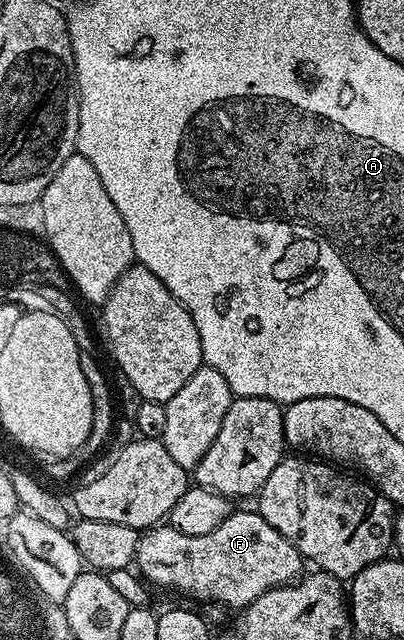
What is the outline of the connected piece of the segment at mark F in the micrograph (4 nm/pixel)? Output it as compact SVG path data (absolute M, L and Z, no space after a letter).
M255 509L232 510L231 516L221 521L213 533L201 533L201 537L181 533L170 525L144 530L139 537L135 563L138 574L148 584L172 587L183 595L212 599L234 609L247 607L269 589L296 582L305 571L302 553Z

